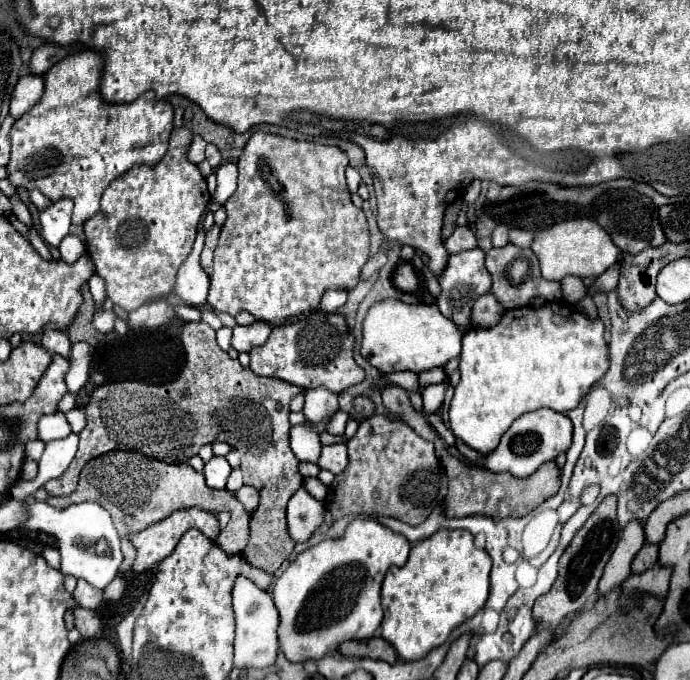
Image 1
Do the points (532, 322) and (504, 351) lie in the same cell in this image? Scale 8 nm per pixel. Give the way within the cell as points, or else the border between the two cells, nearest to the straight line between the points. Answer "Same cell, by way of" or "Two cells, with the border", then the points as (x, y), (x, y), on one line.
Same cell, by way of (523, 338)

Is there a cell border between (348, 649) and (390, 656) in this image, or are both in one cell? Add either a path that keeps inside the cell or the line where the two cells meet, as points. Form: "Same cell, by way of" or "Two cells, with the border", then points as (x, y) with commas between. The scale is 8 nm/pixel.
Same cell, by way of (369, 651)

